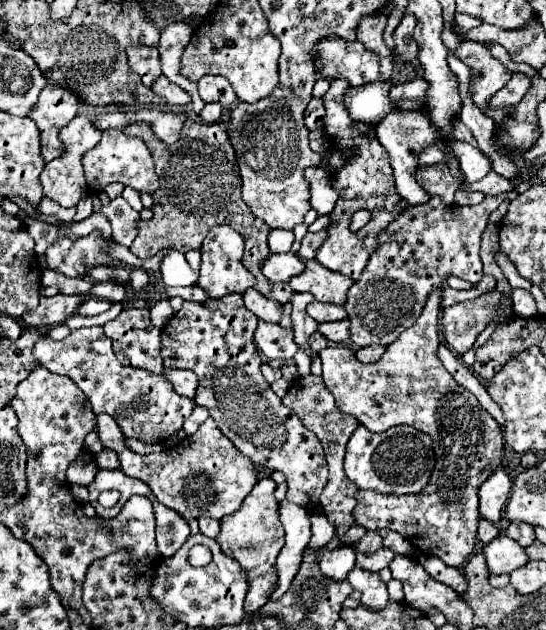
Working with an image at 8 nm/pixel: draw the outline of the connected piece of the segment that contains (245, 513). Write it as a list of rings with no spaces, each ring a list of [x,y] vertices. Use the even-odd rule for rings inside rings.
[[[270,477],[260,479],[254,485],[254,489],[248,493],[242,507],[236,513],[232,513],[232,515],[228,515],[220,521],[222,531],[220,531],[216,541],[220,543],[222,551],[228,557],[236,559],[248,575],[250,589],[248,589],[248,595],[246,595],[246,601],[244,601],[246,613],[254,613],[256,609],[260,609],[268,601],[268,595],[270,595],[270,591],[274,589],[274,583],[276,583],[274,563],[276,563],[278,551],[284,545],[284,527],[280,523],[278,503],[274,499],[274,489],[276,489],[276,483]]]

